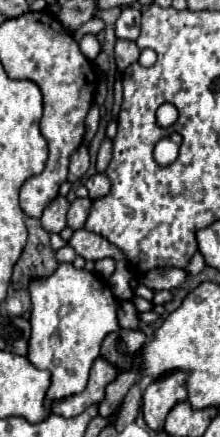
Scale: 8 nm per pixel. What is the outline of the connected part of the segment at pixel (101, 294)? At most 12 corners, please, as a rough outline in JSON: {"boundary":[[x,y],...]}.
{"boundary":[[73,263],[33,281],[27,357],[45,401],[85,389],[117,299]]}

